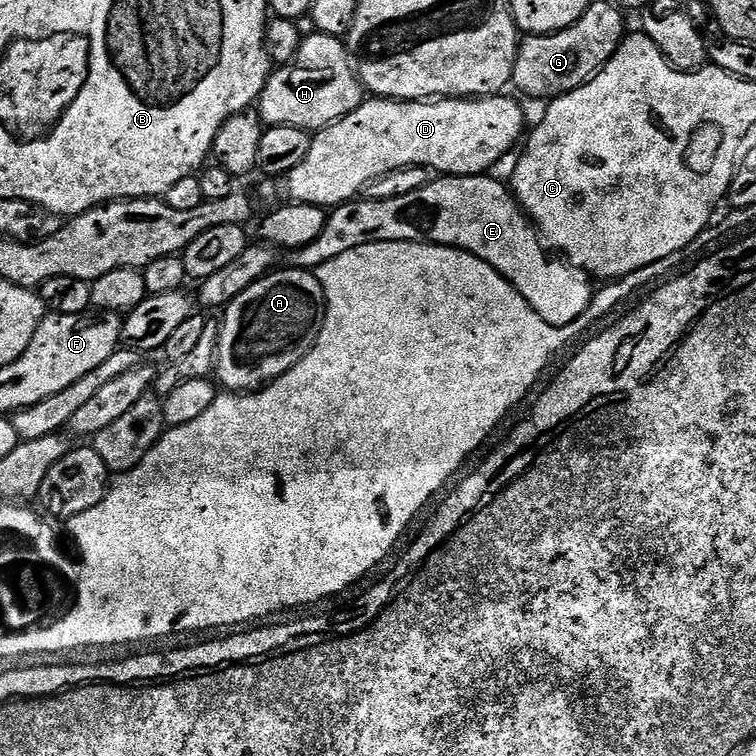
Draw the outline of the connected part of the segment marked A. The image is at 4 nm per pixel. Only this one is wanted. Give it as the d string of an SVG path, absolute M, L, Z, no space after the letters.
M282 268L254 282L223 309L214 371L221 389L241 394L258 392L289 372L314 346L324 321L320 279L312 270Z

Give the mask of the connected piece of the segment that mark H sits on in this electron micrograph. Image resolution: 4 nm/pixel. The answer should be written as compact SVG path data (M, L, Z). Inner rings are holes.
M315 32L312 36L301 39L298 52L288 64L279 65L268 77L266 86L262 90L258 101L258 111L261 120L268 126L294 126L315 134L320 129L340 120L346 114L350 114L366 99L366 89L360 83L360 77L356 75L354 61L348 54L345 41L339 36L327 36L321 32Z

